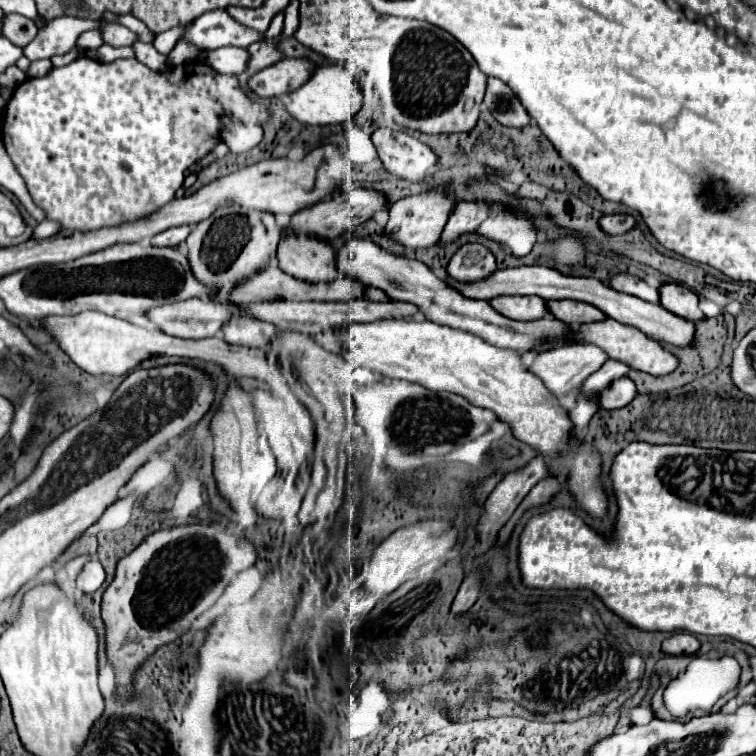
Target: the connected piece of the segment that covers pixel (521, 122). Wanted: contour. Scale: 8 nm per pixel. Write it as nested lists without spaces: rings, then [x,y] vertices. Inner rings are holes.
[[[488,77],[484,105],[490,109],[496,121],[506,127],[524,127],[530,123],[530,115],[520,99],[510,87],[506,87],[506,83],[496,77]]]

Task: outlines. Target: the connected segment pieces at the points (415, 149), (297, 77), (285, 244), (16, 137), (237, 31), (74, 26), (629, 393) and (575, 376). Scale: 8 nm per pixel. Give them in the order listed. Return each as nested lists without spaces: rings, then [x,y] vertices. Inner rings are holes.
[[[380,127],[372,133],[372,143],[384,167],[400,179],[418,183],[436,163],[434,151],[404,131]]]
[[[284,57],[282,61],[256,73],[248,81],[248,87],[258,97],[280,97],[302,87],[310,79],[312,71],[314,71],[312,61]]]
[[[288,235],[288,239],[282,239],[278,245],[278,267],[310,283],[338,279],[340,275],[334,267],[334,259],[336,253],[330,243],[308,239],[308,235]]]
[[[80,57],[80,59],[72,61],[70,65],[54,67],[48,75],[44,75],[40,79],[26,79],[22,85],[16,87],[12,101],[6,107],[2,141],[4,141],[4,147],[6,147],[12,163],[16,165],[18,173],[26,181],[26,187],[28,187],[34,203],[46,211],[46,217],[62,223],[64,229],[92,231],[92,229],[114,227],[114,225],[120,225],[126,221],[146,217],[152,211],[160,209],[162,205],[170,203],[174,199],[176,191],[182,187],[184,171],[192,163],[204,159],[222,141],[222,135],[220,135],[222,117],[236,117],[248,125],[264,125],[270,119],[270,111],[266,105],[254,101],[246,93],[246,89],[240,85],[236,75],[222,75],[216,69],[212,69],[210,65],[206,65],[204,61],[192,61],[192,63],[188,63],[188,67],[180,65],[180,67],[172,67],[168,71],[160,73],[160,71],[152,71],[150,67],[140,63],[138,59],[116,59],[112,63],[100,63],[100,61],[94,61],[90,57]]]
[[[214,9],[200,15],[190,25],[184,39],[188,39],[204,51],[210,51],[226,46],[248,47],[254,41],[260,41],[262,35],[232,19],[226,9]]]
[[[58,17],[58,19],[46,21],[46,27],[38,31],[36,39],[24,47],[24,55],[30,61],[64,55],[64,53],[72,51],[74,43],[82,31],[99,30],[102,21],[94,23],[94,21],[84,21],[84,19],[74,19],[74,17]]]
[[[616,379],[608,385],[608,389],[604,389],[604,395],[600,395],[600,407],[606,409],[620,409],[626,407],[636,395],[636,385],[628,379]]]
[[[568,345],[538,353],[530,371],[538,375],[556,397],[562,397],[570,389],[580,387],[580,383],[584,383],[584,379],[588,379],[592,371],[598,371],[606,361],[606,351],[596,345]]]

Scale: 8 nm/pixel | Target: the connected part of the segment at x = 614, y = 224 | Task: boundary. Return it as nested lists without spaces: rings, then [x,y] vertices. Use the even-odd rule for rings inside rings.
[[[626,213],[604,215],[600,219],[600,227],[602,227],[602,231],[606,231],[610,235],[622,235],[622,233],[626,233],[626,231],[636,227],[636,219],[632,215],[626,215]]]

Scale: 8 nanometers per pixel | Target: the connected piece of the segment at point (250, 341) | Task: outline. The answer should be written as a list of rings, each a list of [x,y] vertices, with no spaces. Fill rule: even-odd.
[[[244,313],[234,315],[224,325],[224,339],[232,345],[256,347],[260,343],[268,343],[268,337],[274,333],[276,333],[276,327],[272,327],[272,323],[246,317]]]

